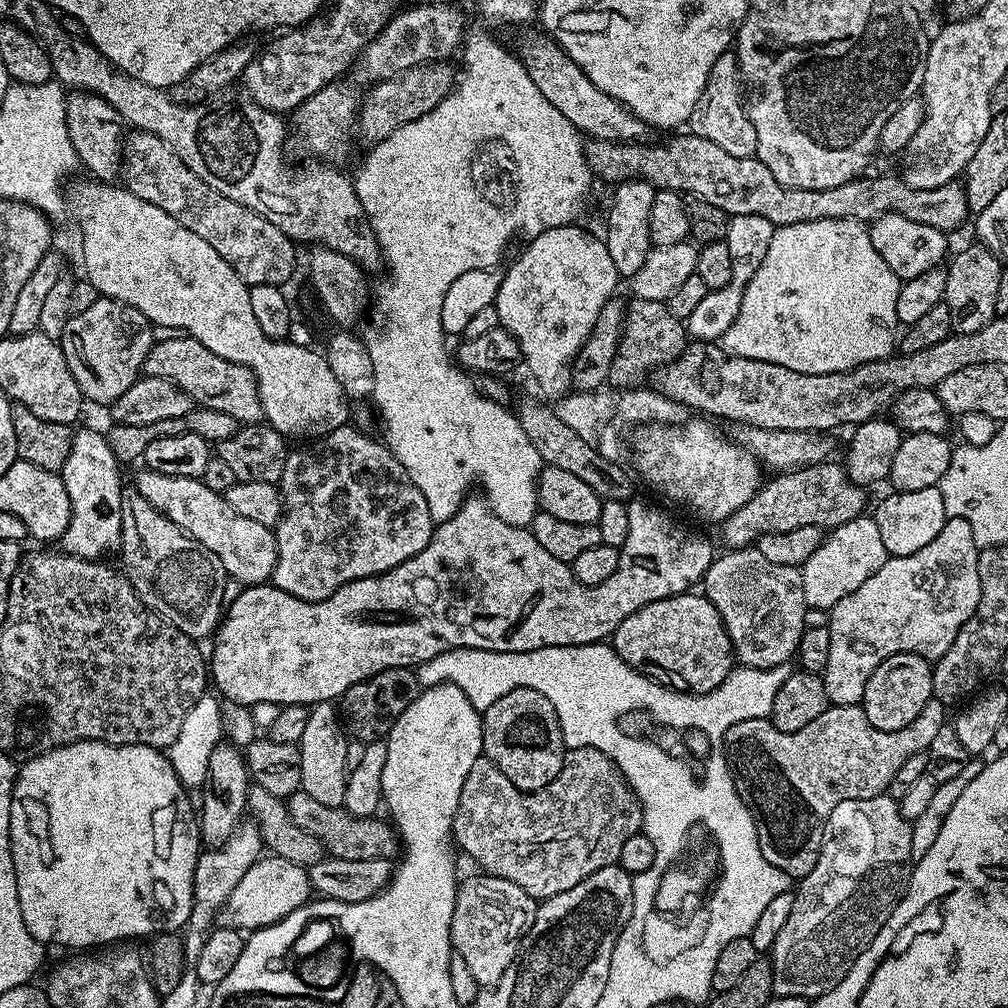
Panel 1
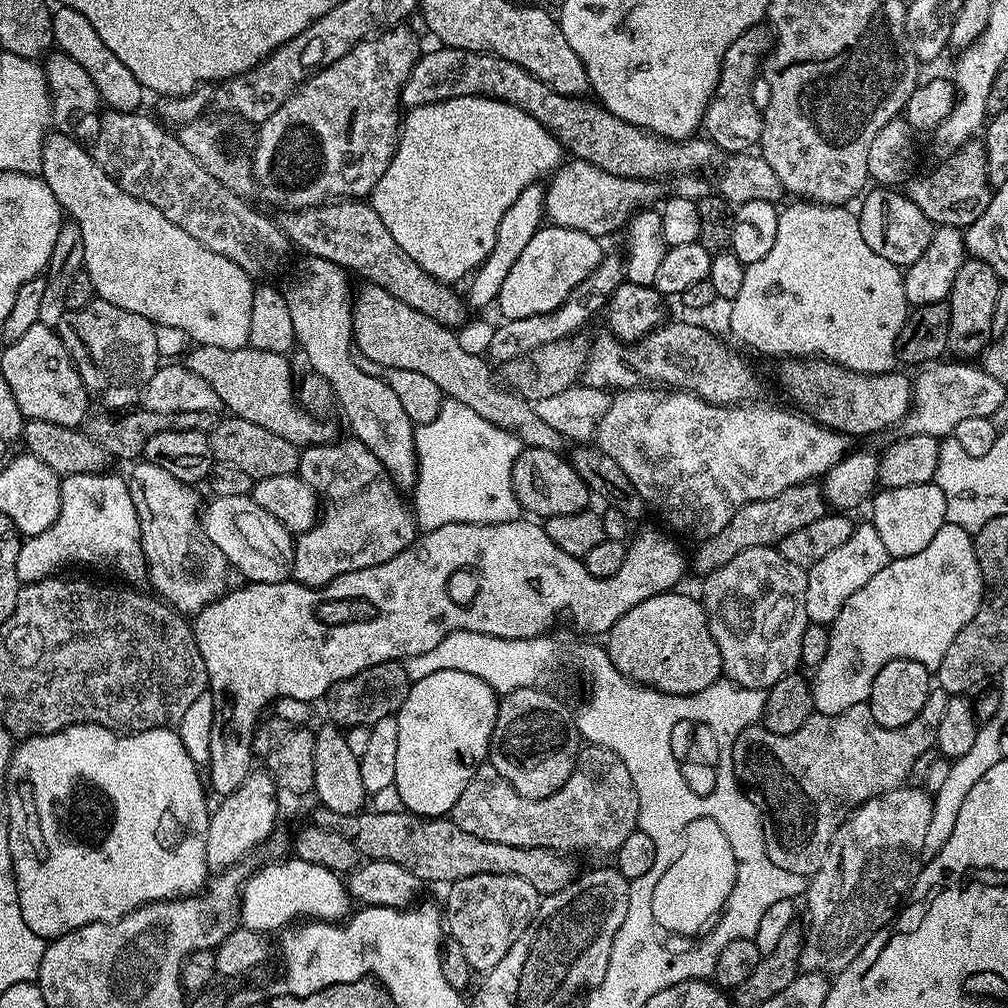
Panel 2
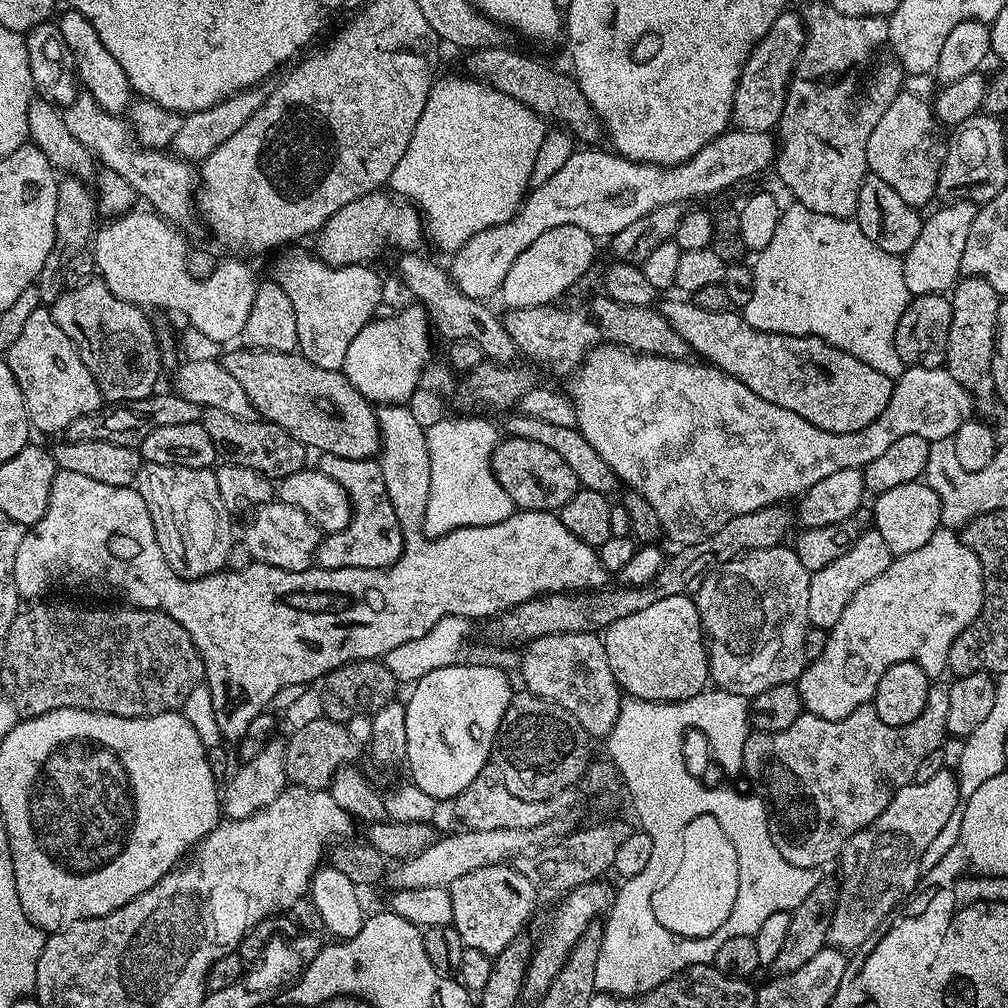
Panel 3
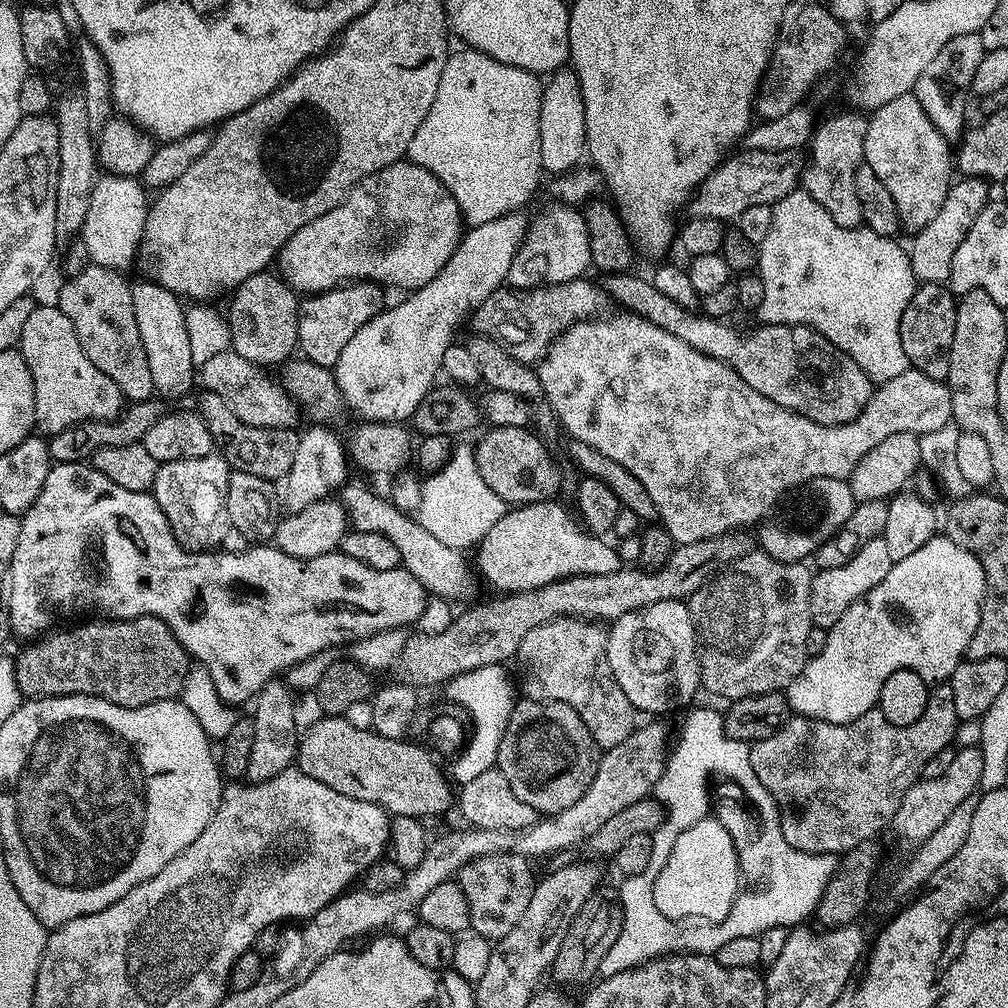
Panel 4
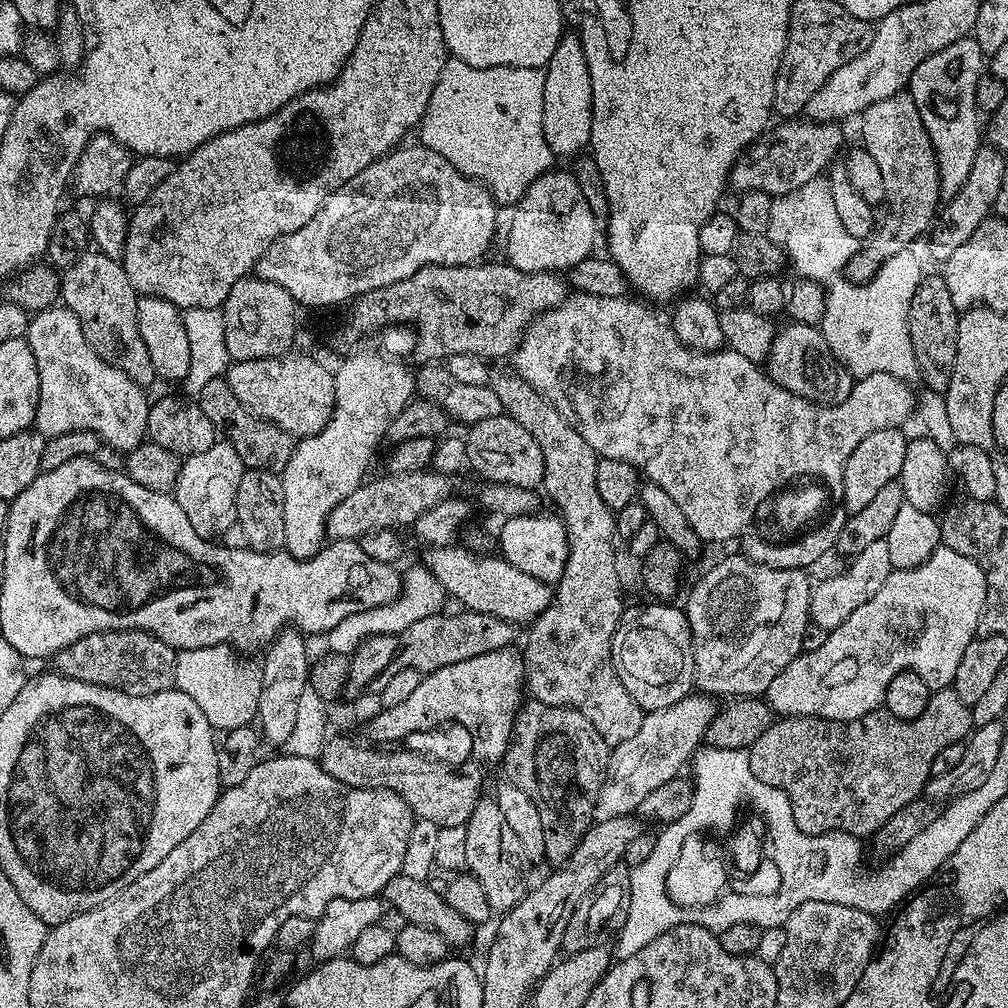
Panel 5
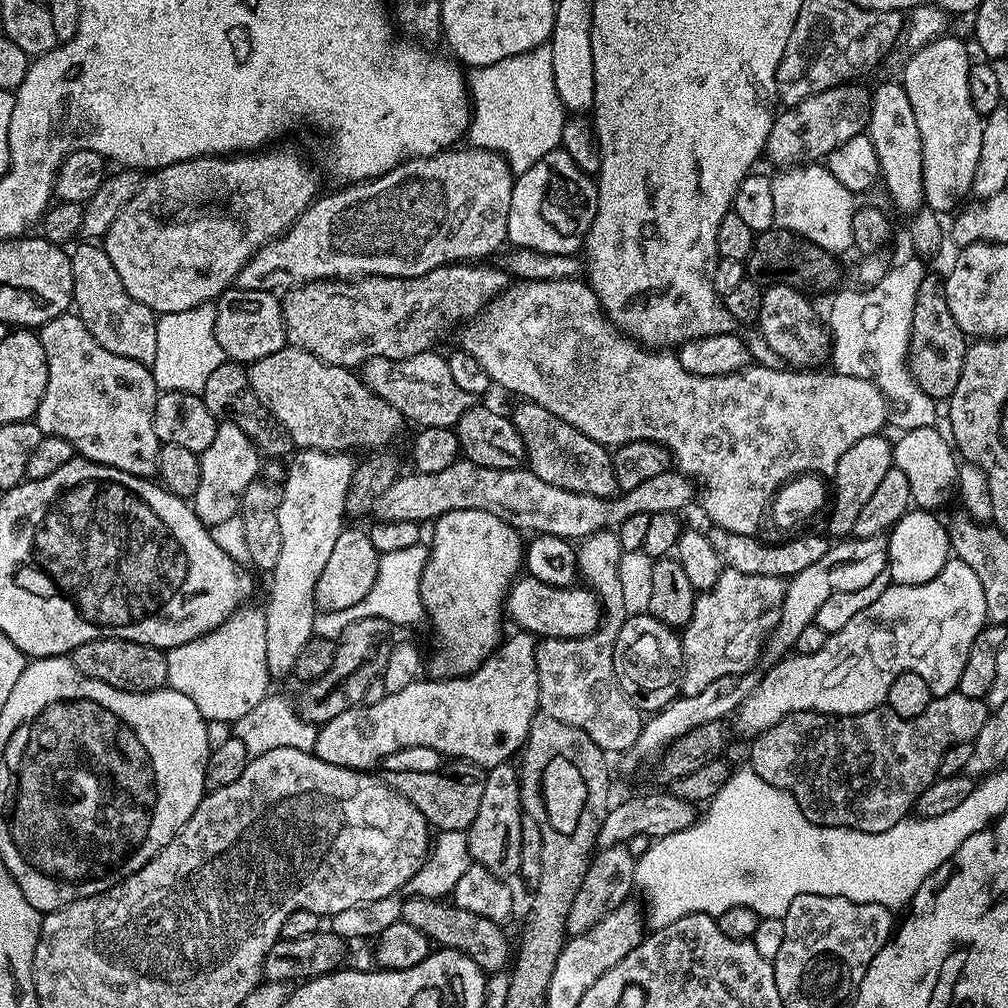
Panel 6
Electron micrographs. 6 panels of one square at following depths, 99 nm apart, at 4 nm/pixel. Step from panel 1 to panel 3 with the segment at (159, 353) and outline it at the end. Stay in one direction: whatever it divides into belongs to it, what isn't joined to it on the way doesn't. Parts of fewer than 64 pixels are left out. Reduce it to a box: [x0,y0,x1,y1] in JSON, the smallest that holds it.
[220,348,381,460]

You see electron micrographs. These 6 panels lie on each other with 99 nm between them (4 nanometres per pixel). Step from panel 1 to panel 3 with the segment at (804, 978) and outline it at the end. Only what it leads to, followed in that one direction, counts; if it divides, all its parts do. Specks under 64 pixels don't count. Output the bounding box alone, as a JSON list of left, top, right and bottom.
[828,770,962,950]

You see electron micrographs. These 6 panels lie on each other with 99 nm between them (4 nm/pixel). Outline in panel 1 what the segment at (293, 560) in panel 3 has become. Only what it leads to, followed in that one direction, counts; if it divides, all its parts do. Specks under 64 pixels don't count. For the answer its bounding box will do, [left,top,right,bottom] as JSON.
[134,470,276,586]

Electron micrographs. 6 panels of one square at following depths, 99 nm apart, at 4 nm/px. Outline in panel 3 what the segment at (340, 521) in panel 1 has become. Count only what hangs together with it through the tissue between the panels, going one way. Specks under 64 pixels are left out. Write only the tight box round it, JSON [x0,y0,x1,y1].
[315,455,406,570]

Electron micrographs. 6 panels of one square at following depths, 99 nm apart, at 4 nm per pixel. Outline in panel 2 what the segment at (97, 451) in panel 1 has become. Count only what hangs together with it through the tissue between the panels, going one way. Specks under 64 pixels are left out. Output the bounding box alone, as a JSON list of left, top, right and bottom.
[18,472,148,584]

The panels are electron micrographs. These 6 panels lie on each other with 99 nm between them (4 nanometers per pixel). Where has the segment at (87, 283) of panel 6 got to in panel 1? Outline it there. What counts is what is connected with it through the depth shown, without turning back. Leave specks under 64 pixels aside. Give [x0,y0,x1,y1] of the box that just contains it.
[58,296,154,406]

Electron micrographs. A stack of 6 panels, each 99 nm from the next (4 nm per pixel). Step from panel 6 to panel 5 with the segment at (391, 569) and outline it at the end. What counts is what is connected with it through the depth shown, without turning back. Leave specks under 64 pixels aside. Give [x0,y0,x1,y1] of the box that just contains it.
[306,562,446,661]

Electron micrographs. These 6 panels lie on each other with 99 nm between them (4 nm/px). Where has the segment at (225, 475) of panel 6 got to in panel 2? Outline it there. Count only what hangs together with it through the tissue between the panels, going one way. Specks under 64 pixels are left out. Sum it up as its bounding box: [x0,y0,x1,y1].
[126,462,230,613]

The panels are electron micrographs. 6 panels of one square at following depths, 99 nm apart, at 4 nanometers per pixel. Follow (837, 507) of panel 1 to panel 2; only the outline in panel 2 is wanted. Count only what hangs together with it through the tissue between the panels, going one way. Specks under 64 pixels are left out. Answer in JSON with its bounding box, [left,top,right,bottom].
[690,482,825,578]

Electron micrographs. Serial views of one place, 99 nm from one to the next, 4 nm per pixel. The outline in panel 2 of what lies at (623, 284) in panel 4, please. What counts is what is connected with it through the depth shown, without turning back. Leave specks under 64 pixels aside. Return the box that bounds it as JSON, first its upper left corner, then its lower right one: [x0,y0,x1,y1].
[780,358,913,437]

